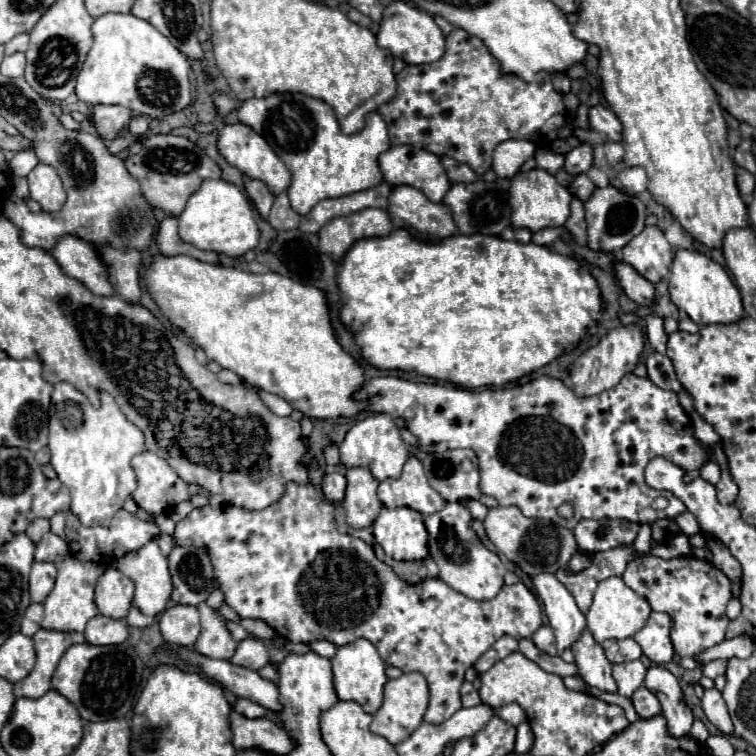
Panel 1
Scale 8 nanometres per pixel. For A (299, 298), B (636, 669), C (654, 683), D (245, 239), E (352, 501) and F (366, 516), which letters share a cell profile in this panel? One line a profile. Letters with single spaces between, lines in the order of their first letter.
A
B
C
D
E F

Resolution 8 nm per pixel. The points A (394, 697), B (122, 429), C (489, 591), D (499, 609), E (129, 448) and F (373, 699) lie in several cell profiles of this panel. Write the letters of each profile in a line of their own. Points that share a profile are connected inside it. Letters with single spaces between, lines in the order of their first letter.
A
B E
C
D
F

